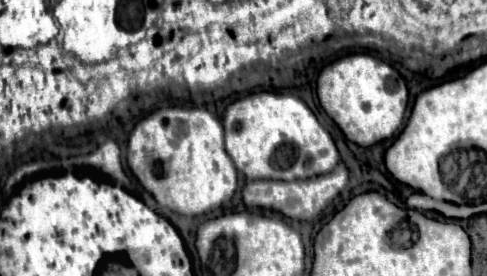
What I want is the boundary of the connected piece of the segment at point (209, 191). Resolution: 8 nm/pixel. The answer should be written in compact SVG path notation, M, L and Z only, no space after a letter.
M164 108L136 124L128 140L128 166L158 204L182 216L202 216L230 202L238 188L238 174L224 150L222 122L204 108Z

